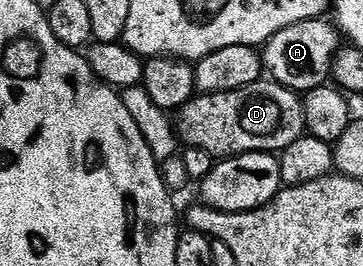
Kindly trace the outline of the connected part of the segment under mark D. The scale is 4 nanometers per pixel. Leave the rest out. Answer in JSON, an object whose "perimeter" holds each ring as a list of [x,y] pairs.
{"perimeter":[[[272,80],[247,84],[237,91],[202,94],[179,111],[179,134],[189,146],[205,149],[214,159],[261,151],[280,152],[306,133],[302,95]]]}

